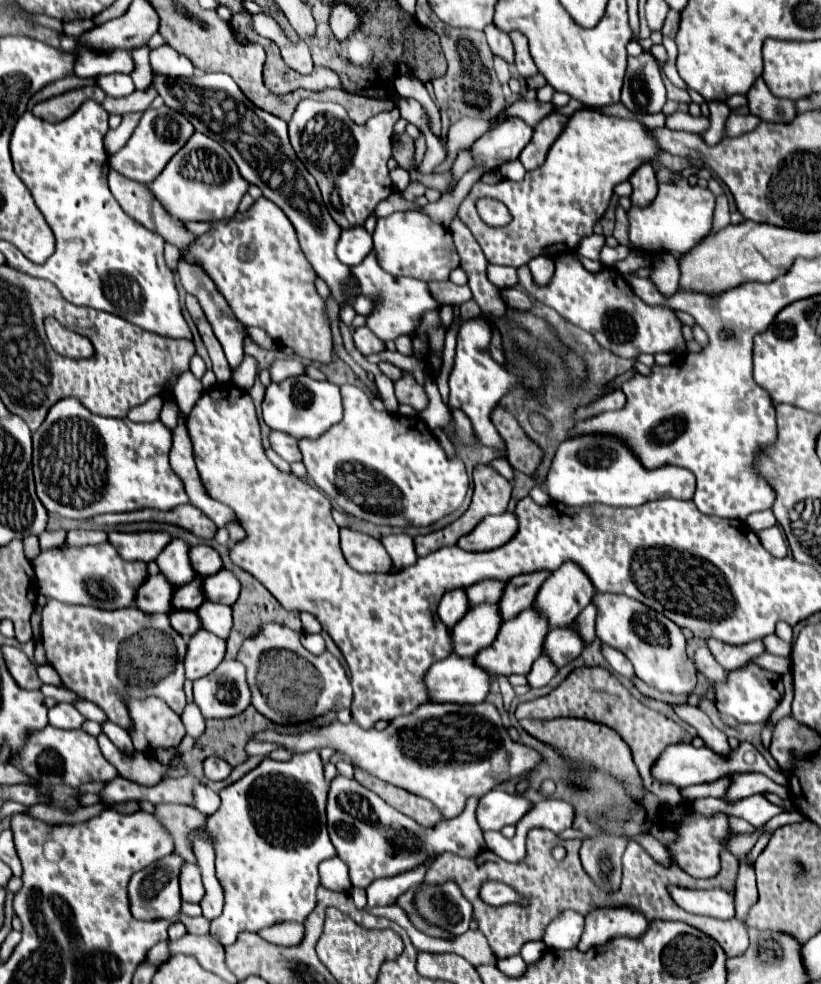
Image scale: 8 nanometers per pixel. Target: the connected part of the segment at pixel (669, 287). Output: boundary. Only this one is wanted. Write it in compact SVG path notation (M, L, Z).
M664 253L662 257L654 257L650 281L656 285L656 289L664 297L670 297L670 295L676 293L678 279L680 279L678 261L676 261L676 257L672 253Z

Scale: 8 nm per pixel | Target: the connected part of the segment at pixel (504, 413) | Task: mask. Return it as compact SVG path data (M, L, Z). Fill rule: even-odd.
M496 405L492 409L492 413L490 413L490 421L494 423L496 431L500 433L500 437L508 445L506 447L506 459L510 461L510 465L516 471L522 471L522 473L526 473L530 477L538 477L536 471L538 471L540 463L542 463L544 453L534 441L528 439L524 429L518 425L516 417L508 409Z

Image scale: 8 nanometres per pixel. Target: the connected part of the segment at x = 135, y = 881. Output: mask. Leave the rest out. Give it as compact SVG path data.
M172 853L132 875L128 885L128 895L130 895L130 911L136 919L174 919L180 913L182 901L180 901L178 877L182 863L184 859L178 853Z

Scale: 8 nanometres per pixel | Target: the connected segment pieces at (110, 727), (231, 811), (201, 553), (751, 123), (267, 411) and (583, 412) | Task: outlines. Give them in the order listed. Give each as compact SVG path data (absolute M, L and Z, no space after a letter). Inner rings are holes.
M112 721L102 723L102 733L104 733L104 735L106 735L118 749L122 749L124 753L132 753L132 751L134 751L128 731L126 731L126 729L120 729L120 727L114 725Z
M318 751L294 753L288 763L266 765L266 779L260 779L260 765L244 775L240 781L220 791L222 805L206 821L206 831L214 839L216 877L224 887L224 913L212 921L210 935L220 945L232 945L238 933L258 931L276 921L304 921L316 907L316 889L320 887L318 863L334 857L336 849L326 831L326 795L328 783L324 779Z
M196 545L192 547L192 567L198 575L210 577L222 569L222 559L210 545Z
M732 113L726 121L726 135L728 137L736 137L736 135L742 135L746 131L752 131L756 125L758 125L760 119L756 119L754 115L738 115L738 113Z
M306 375L286 377L280 383L268 385L262 403L262 417L270 429L282 431L294 439L318 439L342 419L340 389L330 381L314 381Z
M614 389L614 391L610 391L608 395L604 395L602 399L598 399L594 405L590 405L590 407L586 407L586 409L580 409L578 413L576 413L576 419L588 419L588 417L592 417L592 415L598 415L598 413L602 413L602 411L616 411L616 409L622 409L626 405L626 397L624 397L624 393L622 393L622 389Z

